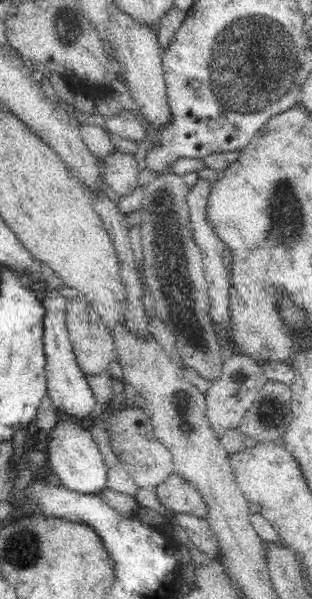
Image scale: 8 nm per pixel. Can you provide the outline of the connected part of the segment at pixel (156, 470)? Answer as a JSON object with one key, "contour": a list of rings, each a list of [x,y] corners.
{"contour":[[[128,403],[123,406],[122,411],[109,416],[108,428],[114,453],[124,464],[127,474],[138,489],[155,489],[174,473],[171,453],[159,442],[147,410]]]}

